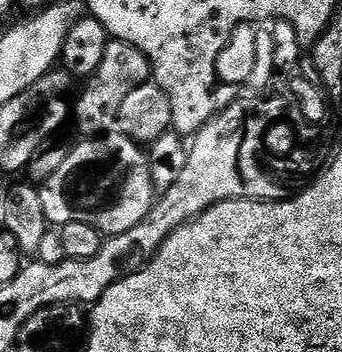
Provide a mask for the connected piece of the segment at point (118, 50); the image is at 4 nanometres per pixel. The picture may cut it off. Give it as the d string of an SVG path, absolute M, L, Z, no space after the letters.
M109 38L106 45L106 53L102 53L102 65L87 80L84 92L74 99L74 123L84 137L99 137L107 135L120 122L122 113L122 101L126 101L126 96L140 87L143 83L149 82L152 78L152 66L142 53L134 45L130 45L121 39Z

